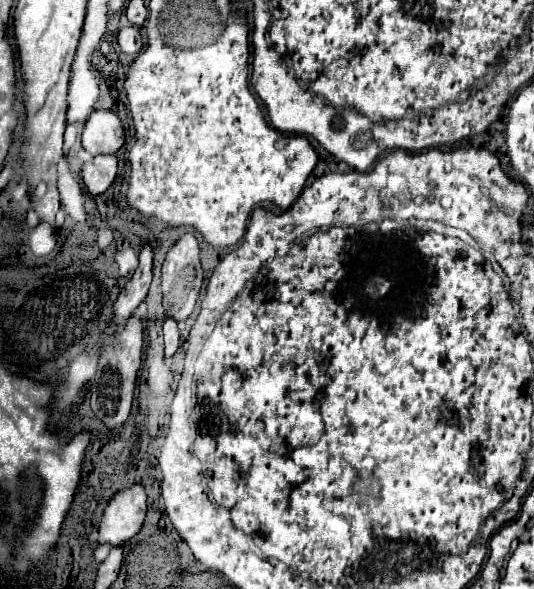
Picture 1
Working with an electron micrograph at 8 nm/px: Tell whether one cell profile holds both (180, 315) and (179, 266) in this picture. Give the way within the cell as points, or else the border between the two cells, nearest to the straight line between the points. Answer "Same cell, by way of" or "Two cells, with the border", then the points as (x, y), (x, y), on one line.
Same cell, by way of (177, 314)

